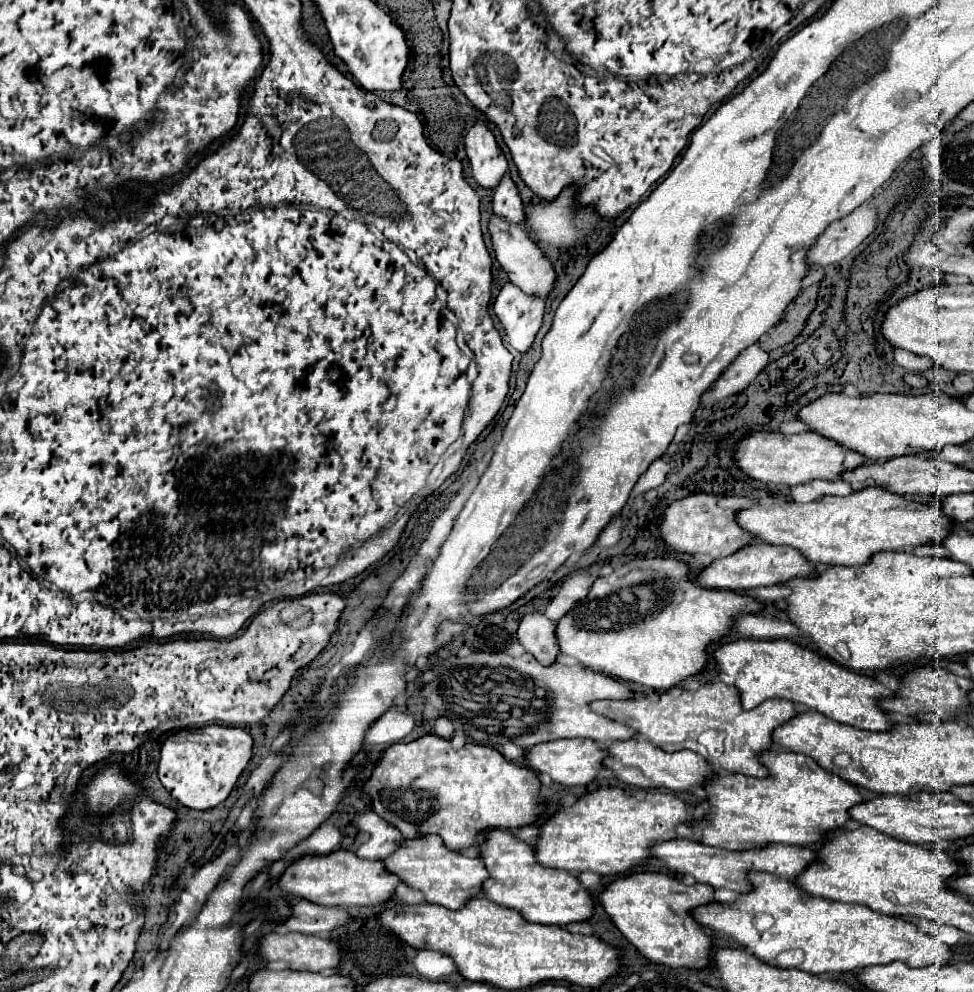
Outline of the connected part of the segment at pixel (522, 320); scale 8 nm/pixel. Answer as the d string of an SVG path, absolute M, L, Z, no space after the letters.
M506 282L494 300L494 312L506 330L510 346L526 352L542 326L544 300L538 294L526 294L516 284Z

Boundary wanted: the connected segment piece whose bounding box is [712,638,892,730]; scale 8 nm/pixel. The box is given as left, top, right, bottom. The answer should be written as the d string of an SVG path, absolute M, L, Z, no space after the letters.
M738 638L734 642L724 642L720 644L714 652L712 658L718 662L720 670L730 676L734 680L734 686L740 694L740 704L750 710L754 706L758 706L760 702L768 700L768 698L782 698L782 700L790 700L794 704L806 706L808 710L820 712L830 720L842 722L842 724L850 724L854 728L864 728L864 730L888 730L890 722L888 718L880 712L880 708L876 706L876 700L882 696L892 696L892 692L882 686L880 682L876 682L874 678L860 674L860 672L852 672L846 670L842 666L838 666L836 662L832 662L830 658L818 656L816 652L802 648L790 640L750 640L750 638Z

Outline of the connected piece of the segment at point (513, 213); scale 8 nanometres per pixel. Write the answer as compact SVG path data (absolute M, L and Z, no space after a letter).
M506 172L502 176L502 180L498 182L498 186L494 188L492 208L494 208L496 214L508 218L514 224L522 224L524 222L524 204L522 204L520 192L518 192L510 172Z

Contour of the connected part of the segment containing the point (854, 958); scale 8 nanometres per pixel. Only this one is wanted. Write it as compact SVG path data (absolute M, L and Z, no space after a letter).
M750 870L746 880L752 886L750 892L740 894L734 902L702 904L692 910L692 916L698 924L734 938L762 962L822 974L852 972L856 968L890 964L894 960L908 966L946 964L950 958L950 948L946 944L898 916L878 914L862 904L804 896L790 880L782 880L768 872Z

